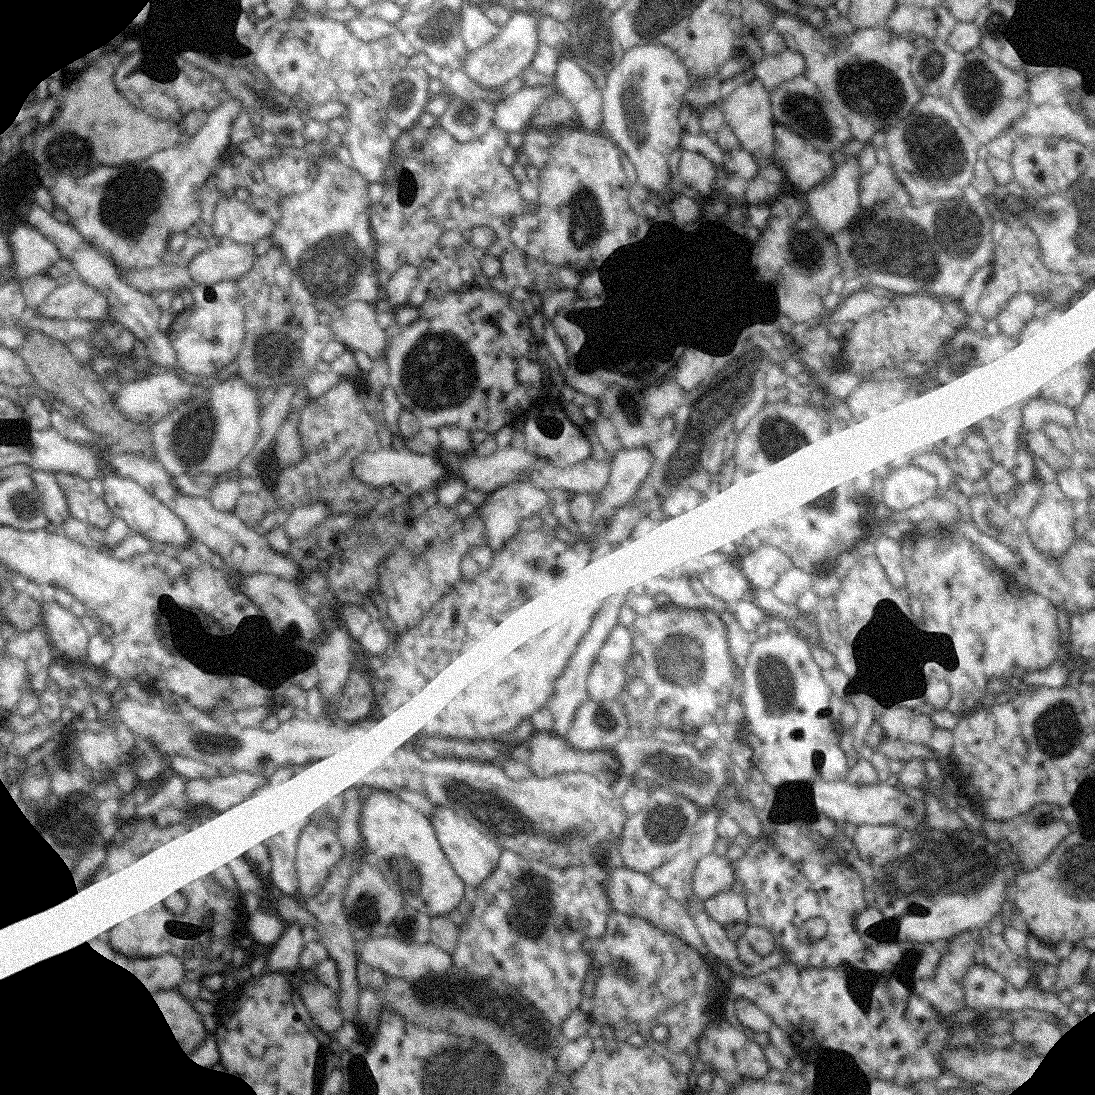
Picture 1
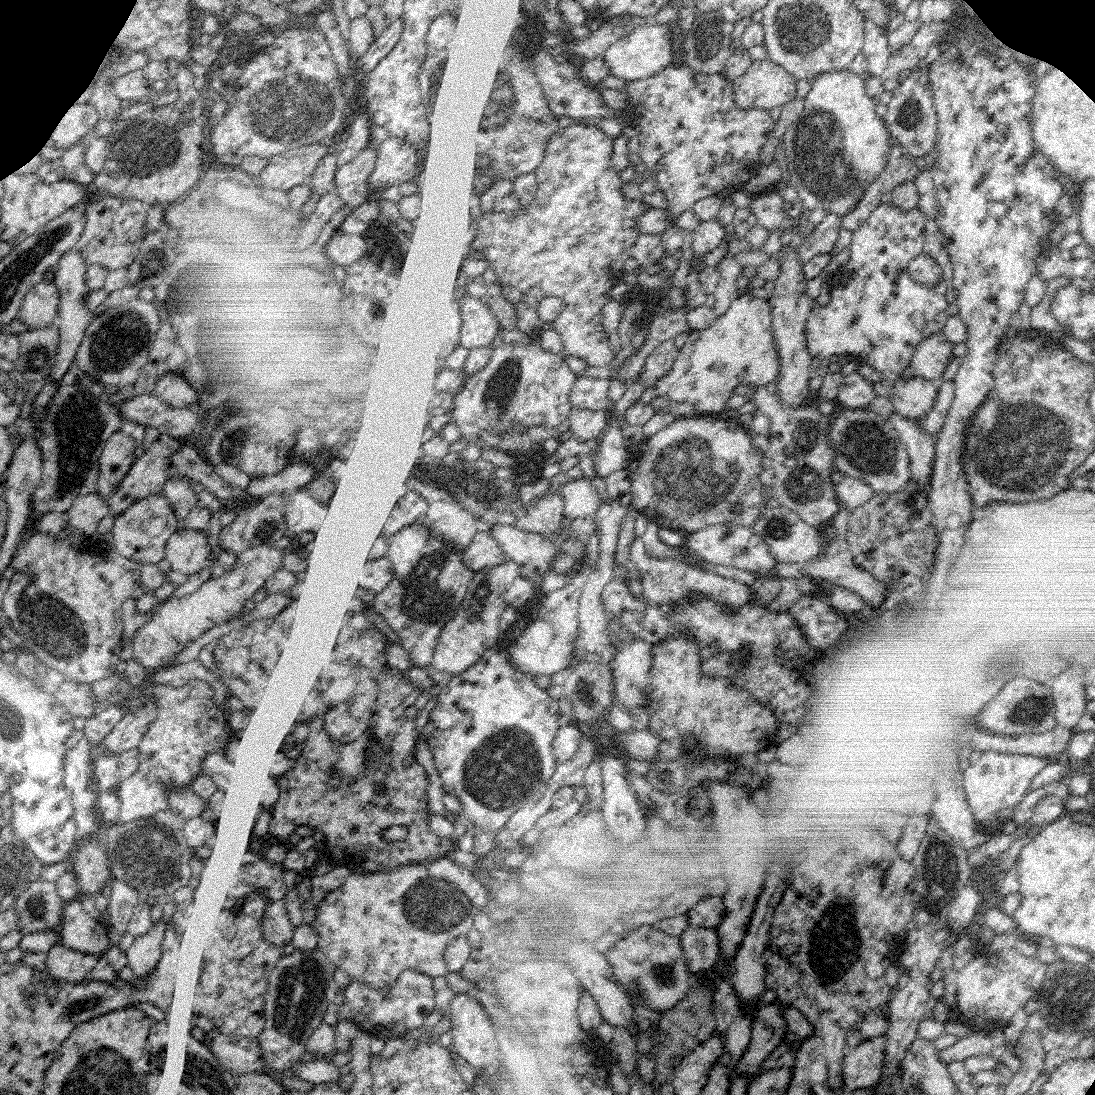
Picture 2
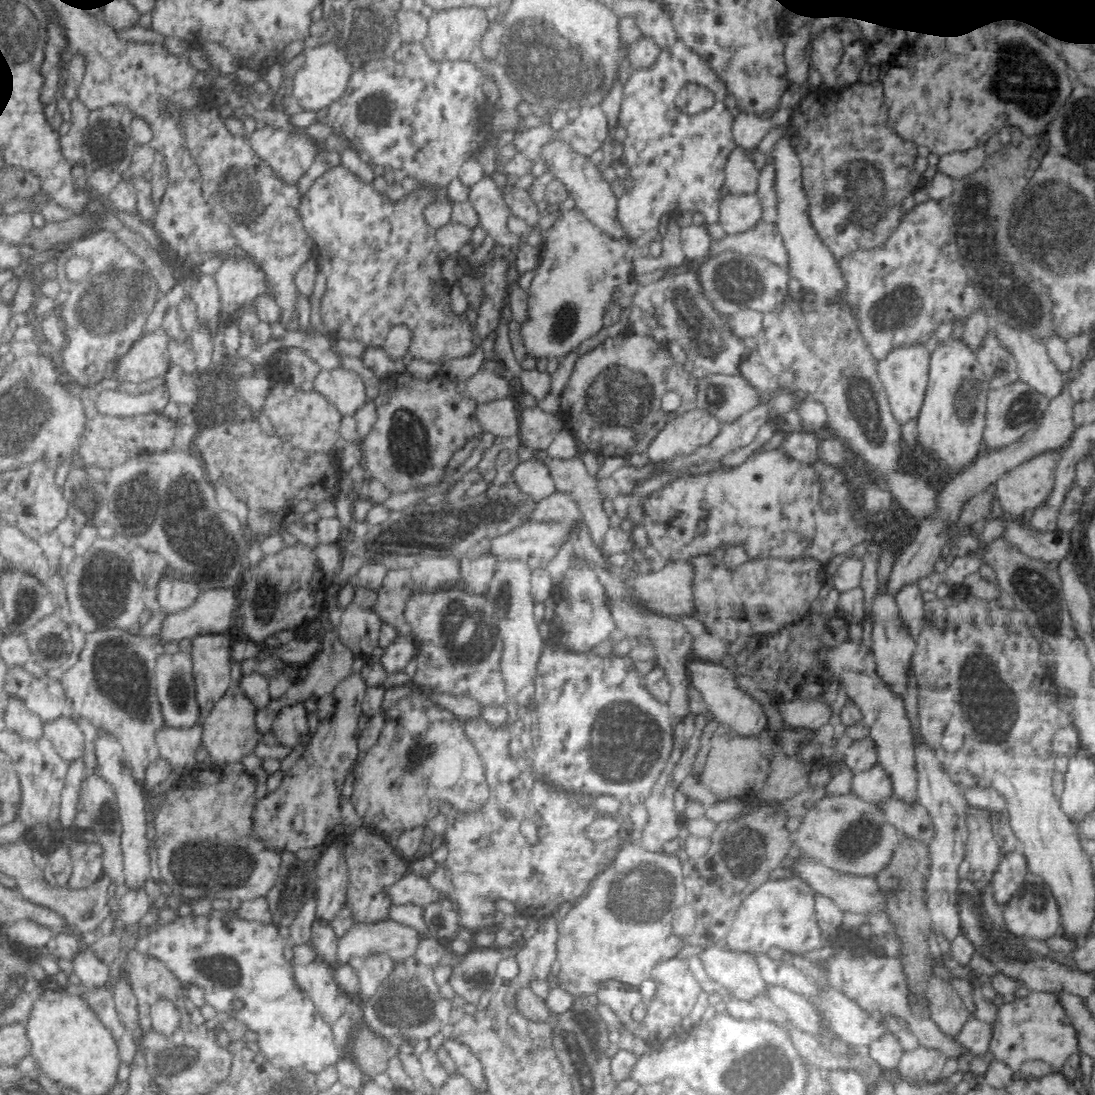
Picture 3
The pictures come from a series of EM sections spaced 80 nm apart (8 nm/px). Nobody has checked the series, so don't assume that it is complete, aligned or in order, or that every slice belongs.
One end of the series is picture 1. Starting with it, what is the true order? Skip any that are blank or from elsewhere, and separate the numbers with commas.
1, 3, 2

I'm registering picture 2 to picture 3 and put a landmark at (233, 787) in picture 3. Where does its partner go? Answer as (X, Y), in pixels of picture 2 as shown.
(111, 577)

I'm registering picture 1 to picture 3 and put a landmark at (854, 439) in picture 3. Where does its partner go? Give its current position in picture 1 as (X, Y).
(472, 775)

